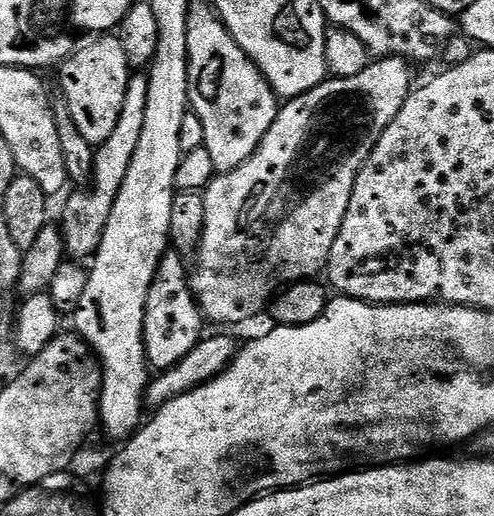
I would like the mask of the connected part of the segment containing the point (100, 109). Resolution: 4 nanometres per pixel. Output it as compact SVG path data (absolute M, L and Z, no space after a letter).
M103 34L92 40L95 40L92 44L84 43L72 52L58 72L59 84L63 87L61 98L69 106L69 114L73 116L73 122L77 122L77 130L81 130L85 142L98 146L117 127L117 118L121 118L121 106L125 106L125 90L133 70L127 64L121 42L114 35Z

